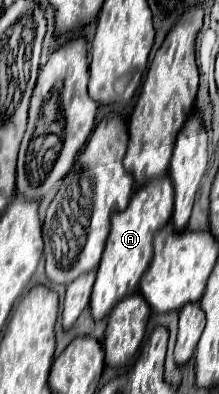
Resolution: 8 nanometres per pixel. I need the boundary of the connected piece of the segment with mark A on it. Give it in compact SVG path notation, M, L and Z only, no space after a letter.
M164 174L162 178L148 180L142 188L138 188L124 212L112 214L106 250L98 266L90 300L90 310L94 320L102 320L112 310L112 306L120 302L120 298L138 292L140 276L144 274L148 262L152 260L152 236L170 220L172 208L174 208L174 188L170 176Z

